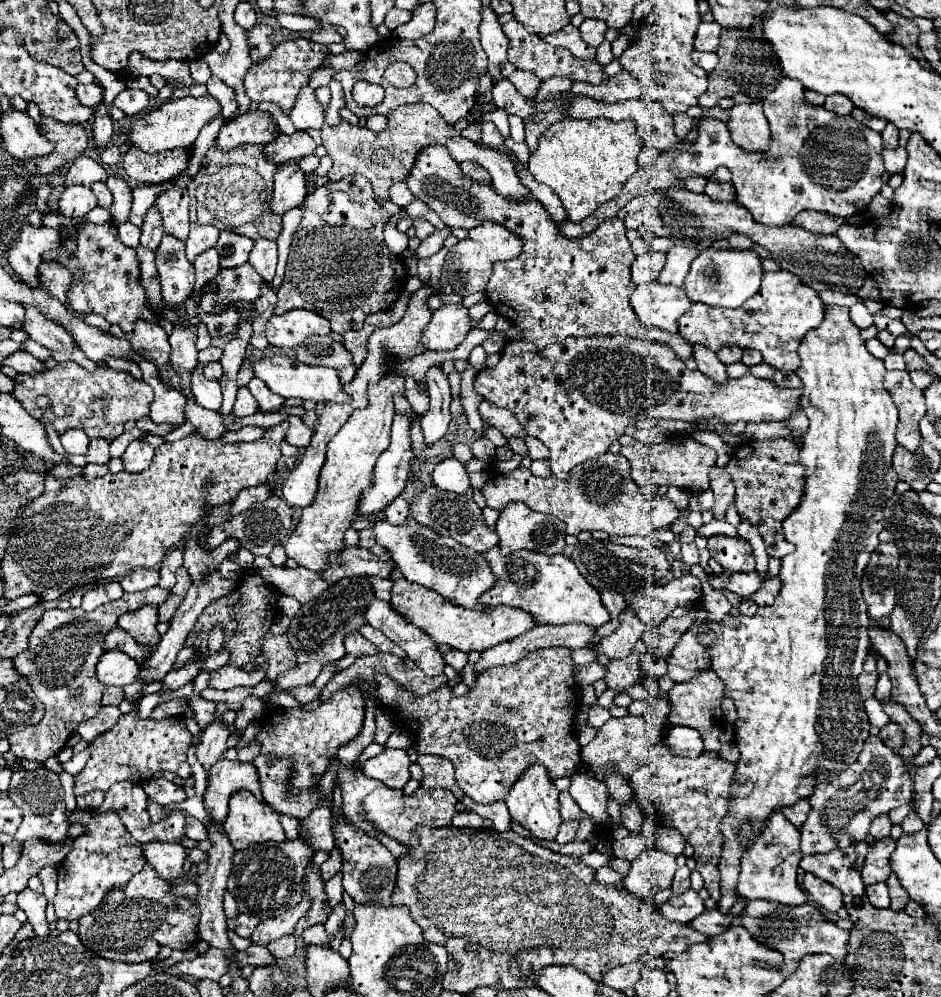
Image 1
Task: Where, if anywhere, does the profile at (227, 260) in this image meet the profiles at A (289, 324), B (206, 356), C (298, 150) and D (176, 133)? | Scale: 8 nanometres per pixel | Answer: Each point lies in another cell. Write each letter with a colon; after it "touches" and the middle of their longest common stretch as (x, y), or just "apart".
A: apart
B: apart
C: apart
D: apart

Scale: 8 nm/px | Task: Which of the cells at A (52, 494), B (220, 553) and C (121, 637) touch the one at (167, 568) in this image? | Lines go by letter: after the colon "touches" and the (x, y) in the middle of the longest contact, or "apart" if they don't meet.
A: touches (166, 554)
B: touches (183, 555)
C: apart

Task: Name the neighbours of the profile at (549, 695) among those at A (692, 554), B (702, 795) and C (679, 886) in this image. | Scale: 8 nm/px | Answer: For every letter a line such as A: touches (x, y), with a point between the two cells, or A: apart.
A: apart
B: touches (581, 755)
C: apart

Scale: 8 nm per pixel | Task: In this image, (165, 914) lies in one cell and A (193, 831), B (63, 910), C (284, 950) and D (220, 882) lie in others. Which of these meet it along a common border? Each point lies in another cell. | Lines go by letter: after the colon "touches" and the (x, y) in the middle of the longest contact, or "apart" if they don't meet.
A: apart
B: touches (110, 891)
C: apart
D: touches (197, 922)

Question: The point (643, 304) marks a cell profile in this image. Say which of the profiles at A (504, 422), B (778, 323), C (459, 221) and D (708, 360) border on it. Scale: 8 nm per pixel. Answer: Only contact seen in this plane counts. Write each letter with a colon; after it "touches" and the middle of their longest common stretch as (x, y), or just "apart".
A: apart
B: touches (680, 318)
C: touches (636, 314)
D: apart

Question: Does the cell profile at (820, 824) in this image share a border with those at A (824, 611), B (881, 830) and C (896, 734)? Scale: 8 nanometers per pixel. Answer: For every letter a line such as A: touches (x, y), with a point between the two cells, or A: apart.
A: touches (837, 771)
B: touches (874, 819)
C: touches (886, 744)

